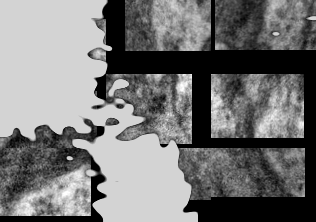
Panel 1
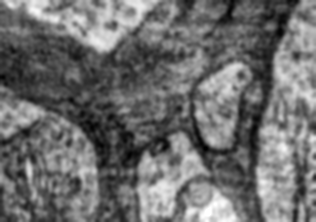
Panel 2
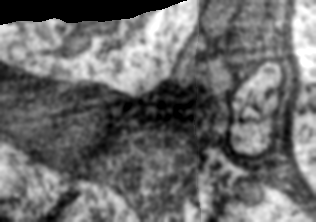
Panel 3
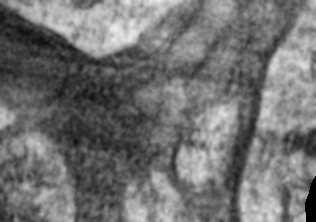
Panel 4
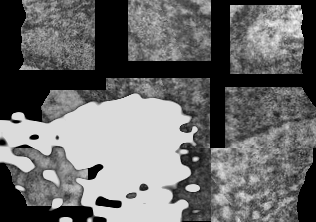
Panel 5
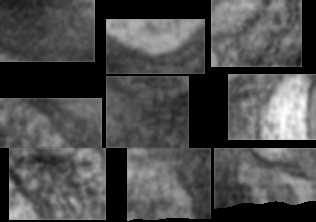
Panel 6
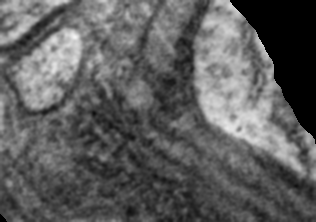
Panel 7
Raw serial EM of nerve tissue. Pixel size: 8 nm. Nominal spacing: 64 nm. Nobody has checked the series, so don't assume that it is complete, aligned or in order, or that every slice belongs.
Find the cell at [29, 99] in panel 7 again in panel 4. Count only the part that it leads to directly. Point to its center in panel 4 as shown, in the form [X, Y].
[204, 167]

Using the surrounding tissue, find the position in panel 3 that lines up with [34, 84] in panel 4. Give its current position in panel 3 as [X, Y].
[74, 141]

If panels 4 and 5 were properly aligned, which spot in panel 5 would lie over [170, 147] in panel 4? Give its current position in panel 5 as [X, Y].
[200, 24]

